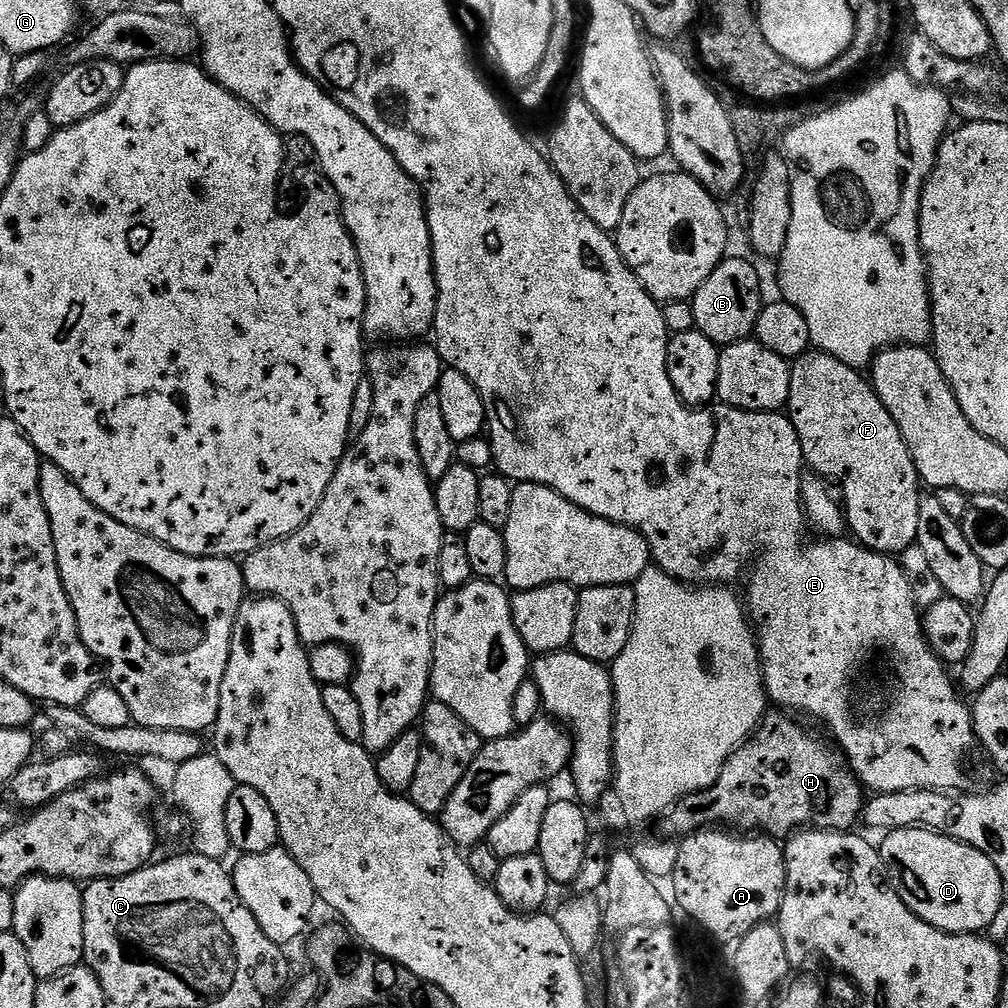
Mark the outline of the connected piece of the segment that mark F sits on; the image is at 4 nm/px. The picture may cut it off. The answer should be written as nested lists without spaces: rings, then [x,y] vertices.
[[[809,350],[790,364],[790,394],[786,415],[802,442],[804,463],[817,477],[844,476],[842,507],[851,535],[873,552],[903,554],[913,547],[918,534],[918,506],[922,499],[922,481],[910,450],[890,414],[882,406],[871,383],[859,371],[825,352]]]

